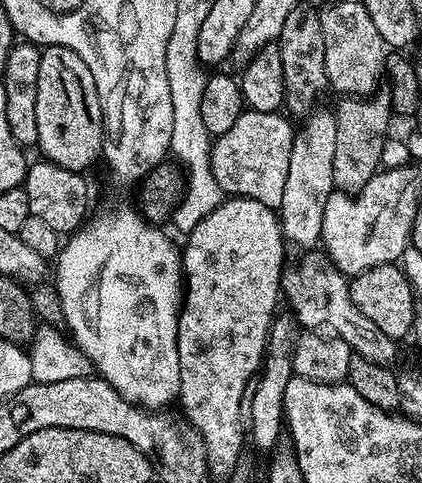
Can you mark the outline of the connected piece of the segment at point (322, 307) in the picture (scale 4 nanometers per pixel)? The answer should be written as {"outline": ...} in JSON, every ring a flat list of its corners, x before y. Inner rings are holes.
{"outline":[[306,251,302,262,295,269,287,268,282,274,281,296,294,308,296,319,307,330,329,331,339,337,357,356,372,363,390,365,398,349,395,338,384,335,372,319,368,319,356,307,350,294,350,281,347,274,341,273,322,251]]}

